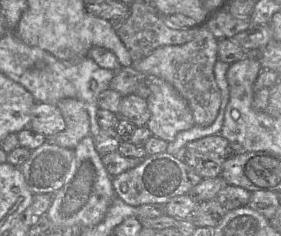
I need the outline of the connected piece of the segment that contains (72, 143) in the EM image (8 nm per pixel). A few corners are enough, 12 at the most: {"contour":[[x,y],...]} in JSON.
{"contour":[[83,102],[57,104],[66,127],[48,141],[74,150],[90,134]]}

